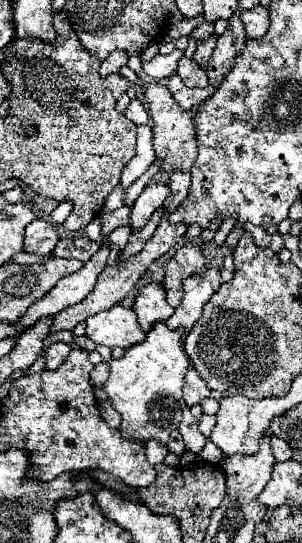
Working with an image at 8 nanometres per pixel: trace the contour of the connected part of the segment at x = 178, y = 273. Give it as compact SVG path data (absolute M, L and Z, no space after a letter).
M186 243L182 249L176 251L176 255L168 261L166 265L166 275L164 275L164 289L168 303L172 307L178 307L184 295L182 281L184 277L194 277L202 275L206 269L206 259L198 247L192 243Z

